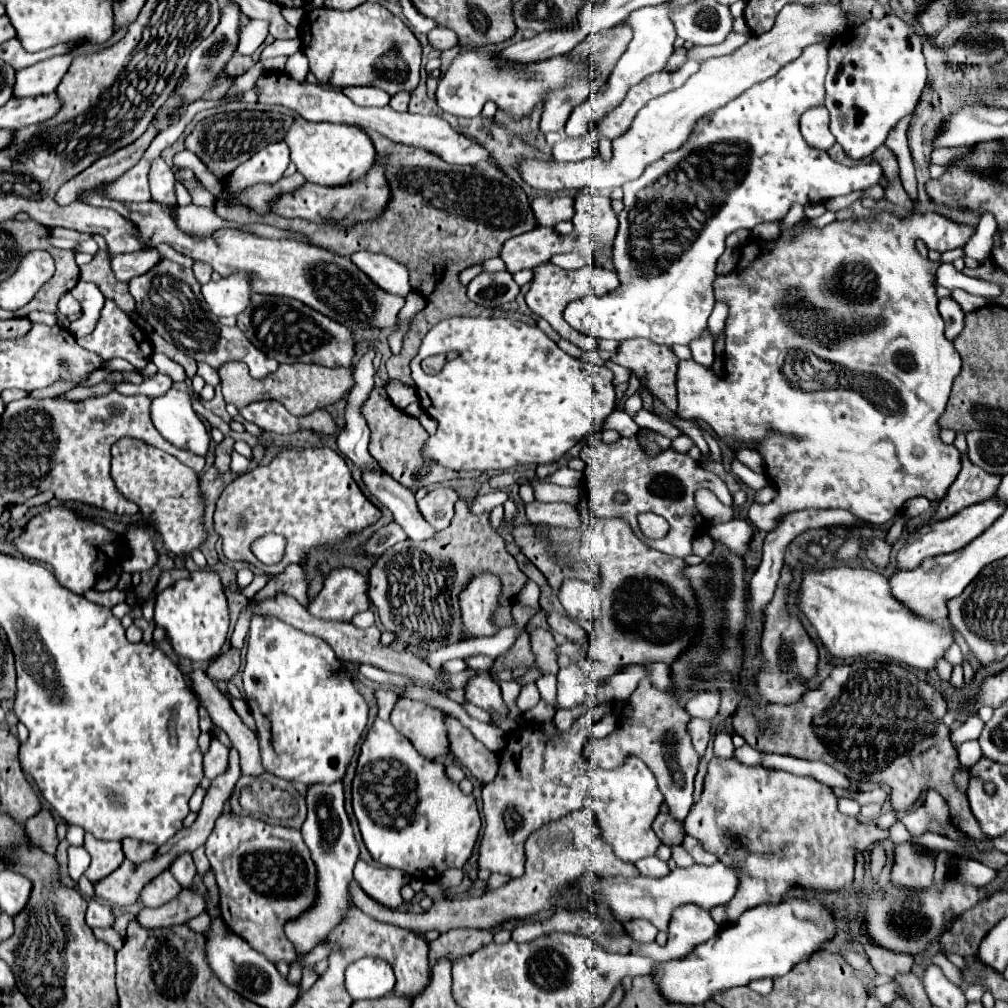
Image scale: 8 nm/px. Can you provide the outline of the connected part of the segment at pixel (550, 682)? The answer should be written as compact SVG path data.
M540 676L540 678L536 680L536 686L538 686L538 690L540 690L540 698L542 698L546 704L554 706L554 710L560 710L558 702L556 702L556 676L554 676L554 678L550 678L550 676Z

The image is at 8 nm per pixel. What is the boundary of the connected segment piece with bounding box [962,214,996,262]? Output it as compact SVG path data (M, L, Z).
M984 214L980 218L980 222L978 222L976 232L972 234L972 238L962 248L964 254L968 258L974 258L978 262L984 262L990 256L990 250L992 250L992 244L994 244L994 240L992 240L994 232L996 232L996 222L988 214Z

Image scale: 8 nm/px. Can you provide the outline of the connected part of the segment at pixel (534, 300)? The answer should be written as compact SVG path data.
M548 262L548 264L540 264L540 266L534 268L534 278L530 282L530 290L526 292L526 304L534 314L548 320L548 324L562 338L570 340L572 344L580 346L582 350L598 350L598 340L570 328L570 324L564 320L562 312L568 306L568 302L572 302L576 298L584 298L584 296L604 296L604 294L616 290L618 284L620 284L620 280L618 280L618 274L614 270L606 270L606 268L600 268L600 266L586 266L586 268L580 268L580 270L574 270L574 272L566 272L566 270Z

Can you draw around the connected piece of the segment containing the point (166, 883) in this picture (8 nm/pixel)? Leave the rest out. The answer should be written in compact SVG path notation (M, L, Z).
M164 870L152 882L148 882L146 888L142 888L140 900L148 908L158 908L158 906L164 906L166 902L174 900L178 896L180 888L182 886L176 882L176 878L170 874L170 870Z

